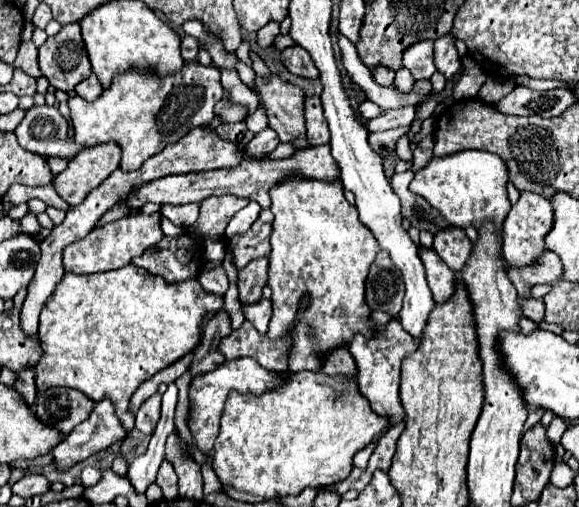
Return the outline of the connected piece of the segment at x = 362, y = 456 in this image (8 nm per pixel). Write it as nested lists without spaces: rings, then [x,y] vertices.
[[[370,443],[370,445],[368,445],[368,447],[364,447],[362,451],[358,451],[358,453],[356,453],[356,457],[354,457],[354,467],[358,467],[358,469],[366,469],[368,459],[370,459],[370,455],[372,455],[372,451],[374,451],[374,443]]]

